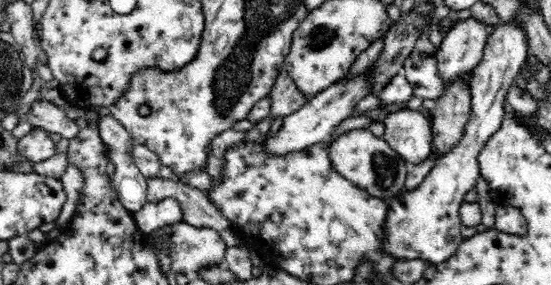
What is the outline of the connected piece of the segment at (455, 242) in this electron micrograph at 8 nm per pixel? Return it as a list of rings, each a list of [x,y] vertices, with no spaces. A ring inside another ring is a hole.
[[[511,18],[491,28],[483,59],[471,71],[470,95],[472,113],[465,127],[464,137],[452,151],[434,157],[434,167],[412,191],[403,191],[388,200],[385,237],[381,249],[397,260],[422,259],[431,264],[447,261],[464,241],[461,236],[459,210],[465,193],[474,189],[480,175],[479,153],[490,137],[496,133],[505,117],[504,102],[507,91],[526,63],[529,40],[519,20]]]

